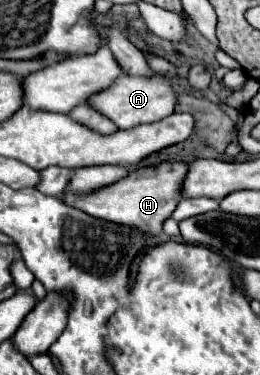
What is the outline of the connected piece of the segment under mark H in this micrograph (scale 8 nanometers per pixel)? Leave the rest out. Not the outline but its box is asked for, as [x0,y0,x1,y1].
[64,162,188,236]

